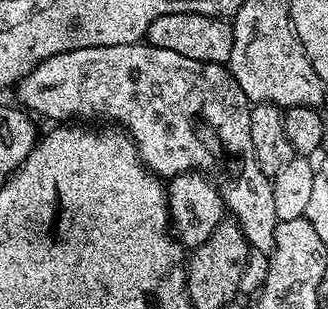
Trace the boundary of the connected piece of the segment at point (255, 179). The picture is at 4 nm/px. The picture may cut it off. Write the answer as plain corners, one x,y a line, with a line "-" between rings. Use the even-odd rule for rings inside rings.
149,43
80,47
44,59
32,72
24,74
16,91
17,104
23,110
39,113
50,123
74,123
77,117
82,123
98,123
94,122
98,120
113,123
133,139
143,165
159,179
195,171
209,177
222,197
223,206
234,212
233,220
241,225
249,248
264,254
273,249
279,223
273,180
260,171
256,151
252,151
252,102
240,91
240,83
236,83
226,65
187,59
185,55
176,55
176,51

